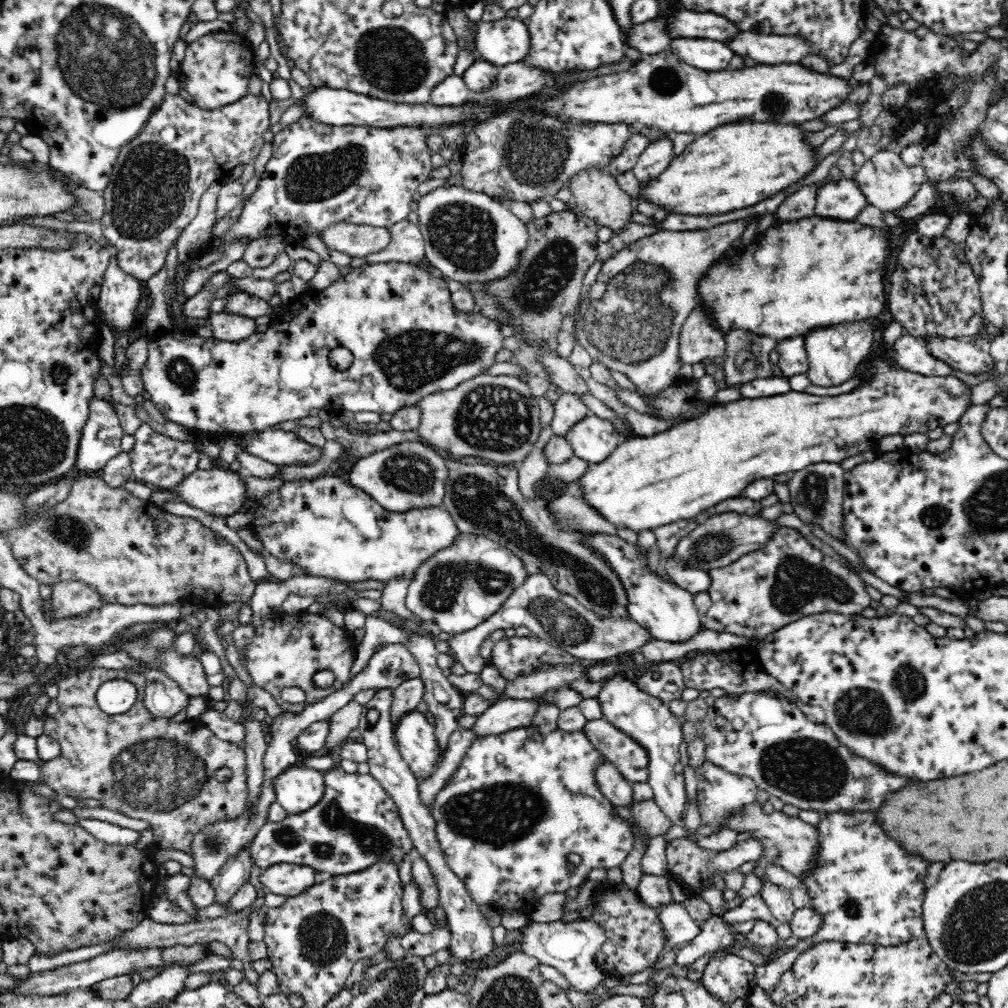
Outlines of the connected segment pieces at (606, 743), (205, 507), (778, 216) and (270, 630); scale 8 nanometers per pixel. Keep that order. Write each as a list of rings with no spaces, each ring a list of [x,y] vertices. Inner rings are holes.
[[[605,718],[586,721],[581,728],[596,750],[605,756],[631,784],[647,782],[648,753]]]
[[[219,467],[211,470],[196,470],[190,474],[179,486],[167,490],[173,495],[181,498],[184,502],[194,508],[216,516],[232,516],[243,508],[243,503],[247,501],[246,482],[241,476],[241,472],[232,472],[232,470],[221,470]]]
[[[816,183],[806,184],[788,195],[775,210],[775,220],[782,224],[782,222],[802,220],[802,218],[814,216],[818,188],[820,186]]]
[[[280,612],[259,625],[254,630],[252,642],[244,652],[244,667],[258,687],[270,692],[281,709],[289,713],[299,713],[309,704],[322,700],[325,696],[342,688],[350,678],[355,661],[356,641],[348,630],[334,625],[325,616],[301,613],[296,616]],[[320,670],[330,670],[335,676],[333,684],[319,688],[312,683],[312,678]],[[296,686],[306,694],[306,701],[290,703],[284,701],[280,694],[284,688]]]

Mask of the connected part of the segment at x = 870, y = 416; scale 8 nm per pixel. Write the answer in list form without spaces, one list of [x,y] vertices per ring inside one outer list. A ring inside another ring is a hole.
[[[889,354],[877,356],[871,364],[868,378],[864,379],[864,384],[850,392],[846,392],[846,394],[815,396],[814,394],[808,394],[806,391],[790,390],[776,396],[754,399],[743,398],[735,402],[728,402],[728,404],[712,406],[710,410],[694,417],[694,420],[682,421],[664,432],[658,432],[654,436],[648,437],[644,434],[625,439],[608,458],[605,458],[602,462],[590,463],[588,471],[576,482],[582,486],[582,493],[584,493],[586,503],[600,512],[600,515],[606,517],[610,523],[616,525],[616,528],[626,527],[636,532],[646,529],[654,530],[677,520],[698,516],[703,510],[719,504],[723,500],[738,497],[746,486],[756,480],[773,479],[780,474],[792,474],[820,462],[838,464],[845,458],[852,458],[852,456],[860,454],[866,446],[875,446],[878,440],[884,438],[884,436],[890,436],[890,434],[901,434],[902,436],[908,436],[908,434],[914,434],[915,432],[924,434],[930,432],[930,430],[936,430],[936,428],[943,428],[946,424],[959,422],[960,418],[971,406],[972,389],[970,389],[970,386],[966,386],[962,380],[958,380],[956,376],[923,376],[922,374],[915,374],[898,366]]]

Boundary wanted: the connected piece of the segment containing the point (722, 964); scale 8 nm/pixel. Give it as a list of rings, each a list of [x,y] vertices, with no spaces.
[[[720,949],[715,952],[714,958],[708,962],[704,968],[700,979],[704,988],[722,1002],[731,1004],[740,998],[748,999],[750,992],[755,987],[755,966],[748,960],[743,960],[740,956],[734,956],[727,952],[727,949]]]

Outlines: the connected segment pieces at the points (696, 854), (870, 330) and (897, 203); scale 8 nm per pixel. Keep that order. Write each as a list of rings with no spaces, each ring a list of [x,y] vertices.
[[[682,838],[680,840],[668,841],[666,844],[667,866],[669,874],[682,884],[689,896],[700,897],[704,890],[712,889],[714,884],[712,879],[715,876],[724,877],[729,872],[738,870],[740,866],[750,861],[758,861],[764,852],[764,844],[756,839],[749,839],[745,842],[736,844],[729,850],[724,852],[712,852],[712,850],[704,850],[697,846],[690,838]]]
[[[854,321],[816,327],[804,336],[809,368],[807,376],[815,386],[840,386],[853,378],[858,365],[871,354],[876,327],[868,321]]]
[[[886,149],[878,151],[857,169],[854,179],[868,204],[885,213],[900,210],[916,196],[921,187],[926,187],[926,171],[922,165],[908,166],[902,161],[900,154]]]

